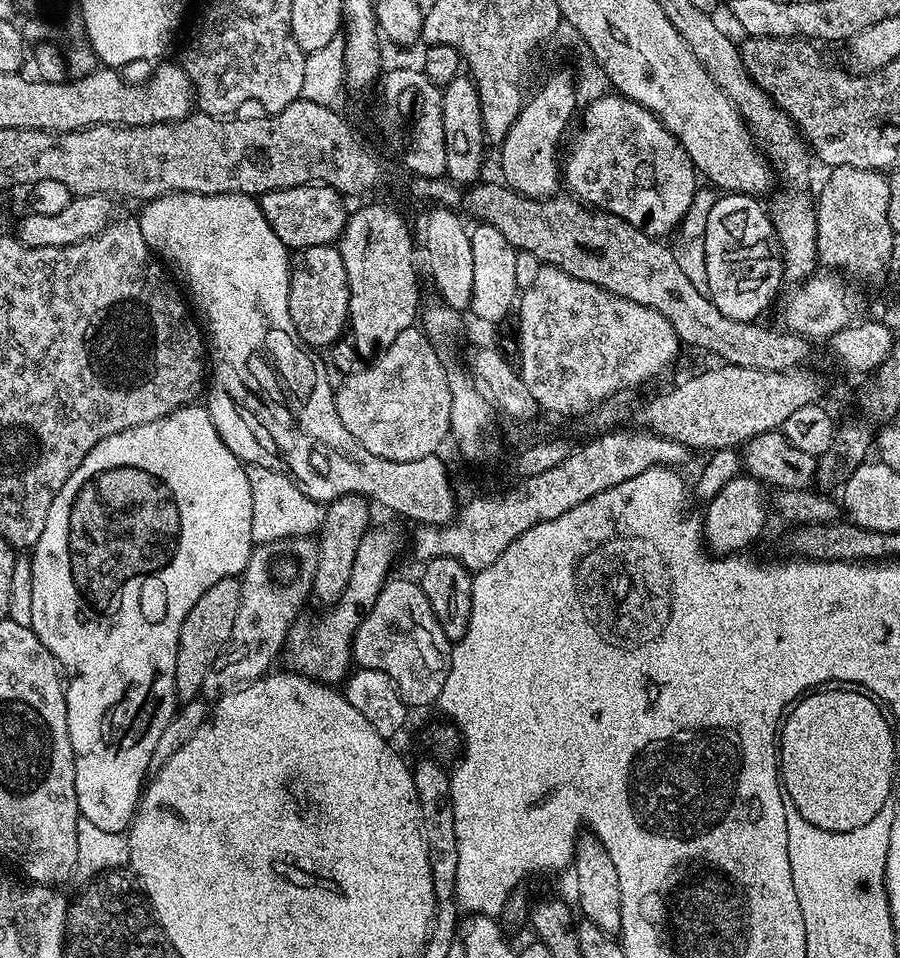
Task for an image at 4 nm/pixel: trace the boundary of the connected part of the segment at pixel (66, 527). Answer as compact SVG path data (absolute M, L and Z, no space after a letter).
M199 403L174 410L169 416L163 416L154 422L110 434L110 438L98 442L98 446L94 446L94 450L90 450L86 458L82 458L78 470L74 470L74 474L66 478L62 490L58 490L46 514L46 530L42 530L42 538L38 538L35 548L30 552L33 570L31 630L40 639L42 646L50 650L66 677L66 722L70 730L70 746L74 750L74 786L78 794L78 810L81 817L94 822L94 826L111 832L127 833L150 772L154 746L158 743L158 738L162 738L162 730L166 730L178 707L174 670L182 622L186 622L186 614L194 610L194 602L198 602L198 598L202 598L202 594L206 594L206 590L210 590L214 582L222 582L222 578L231 576L239 577L243 573L252 557L253 547L247 467L231 452L226 442L222 442L207 407Z

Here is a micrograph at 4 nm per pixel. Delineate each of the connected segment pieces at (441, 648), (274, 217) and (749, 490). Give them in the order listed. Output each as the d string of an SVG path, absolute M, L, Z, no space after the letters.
M389 579L352 639L353 661L359 667L390 674L404 703L412 710L439 701L442 686L448 684L446 674L453 651L453 645L446 634L442 634L442 626L438 626L438 618L434 618L434 610L430 610L430 602L415 579Z
M303 184L297 188L274 190L258 200L270 230L290 250L303 250L310 246L322 246L339 241L344 233L344 223L348 221L349 209L344 209L345 197L333 188L321 184Z
M738 475L726 483L716 497L707 501L705 512L702 512L702 527L705 545L713 555L735 555L747 551L764 530L768 520L770 504L766 499L765 485L755 476Z

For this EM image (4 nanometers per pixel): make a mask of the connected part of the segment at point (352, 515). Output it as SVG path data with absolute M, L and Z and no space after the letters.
M360 495L340 496L325 507L324 520L318 533L318 570L312 583L312 596L320 599L324 606L335 604L344 593L346 582L350 580L356 551L371 525L370 510L370 502Z

